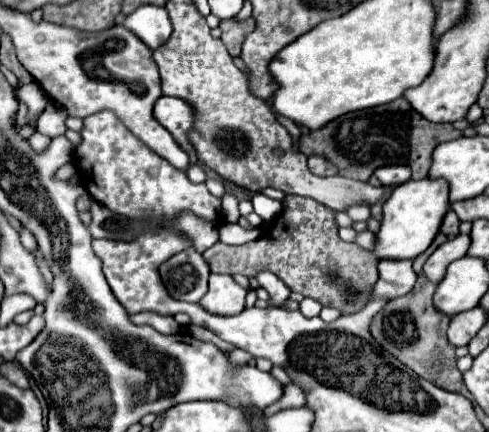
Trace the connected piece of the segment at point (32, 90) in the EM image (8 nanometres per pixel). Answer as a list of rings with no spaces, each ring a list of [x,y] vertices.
[[[30,82],[24,88],[20,88],[18,100],[26,102],[26,106],[28,106],[28,118],[30,118],[28,124],[34,126],[36,120],[38,120],[38,116],[44,112],[44,108],[48,104],[48,96],[44,94],[44,90],[36,82]]]

